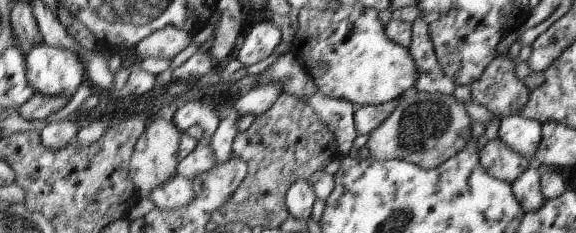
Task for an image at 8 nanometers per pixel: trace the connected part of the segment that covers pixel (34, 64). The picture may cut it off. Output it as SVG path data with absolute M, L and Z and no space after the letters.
M42 40L25 56L25 79L37 93L46 96L64 96L68 101L79 84L86 81L82 67L80 57L76 53L57 46L48 46Z

